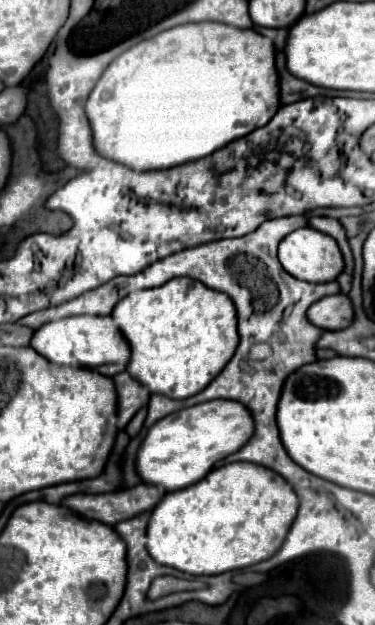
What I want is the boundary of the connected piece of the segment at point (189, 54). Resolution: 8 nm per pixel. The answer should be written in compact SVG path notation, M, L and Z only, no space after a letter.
M216 22L182 24L164 30L122 52L92 88L84 112L90 122L94 150L136 172L168 170L214 154L232 140L270 122L280 108L272 42L254 30L238 30Z

